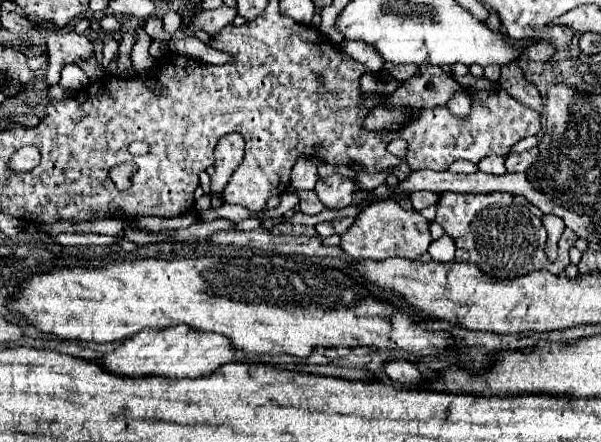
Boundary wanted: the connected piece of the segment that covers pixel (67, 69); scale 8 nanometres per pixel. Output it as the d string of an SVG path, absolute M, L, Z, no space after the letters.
M67 65L61 71L60 81L58 83L66 90L79 90L90 84L85 72L77 65Z

